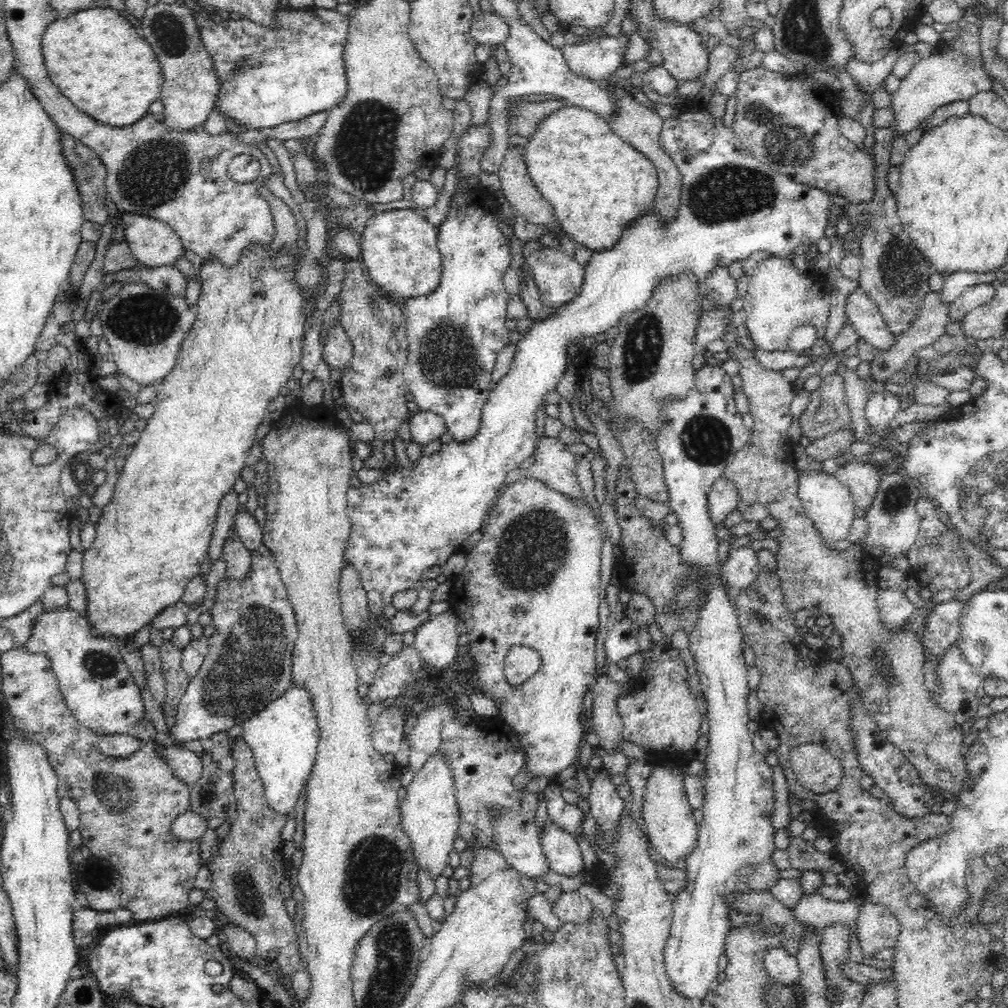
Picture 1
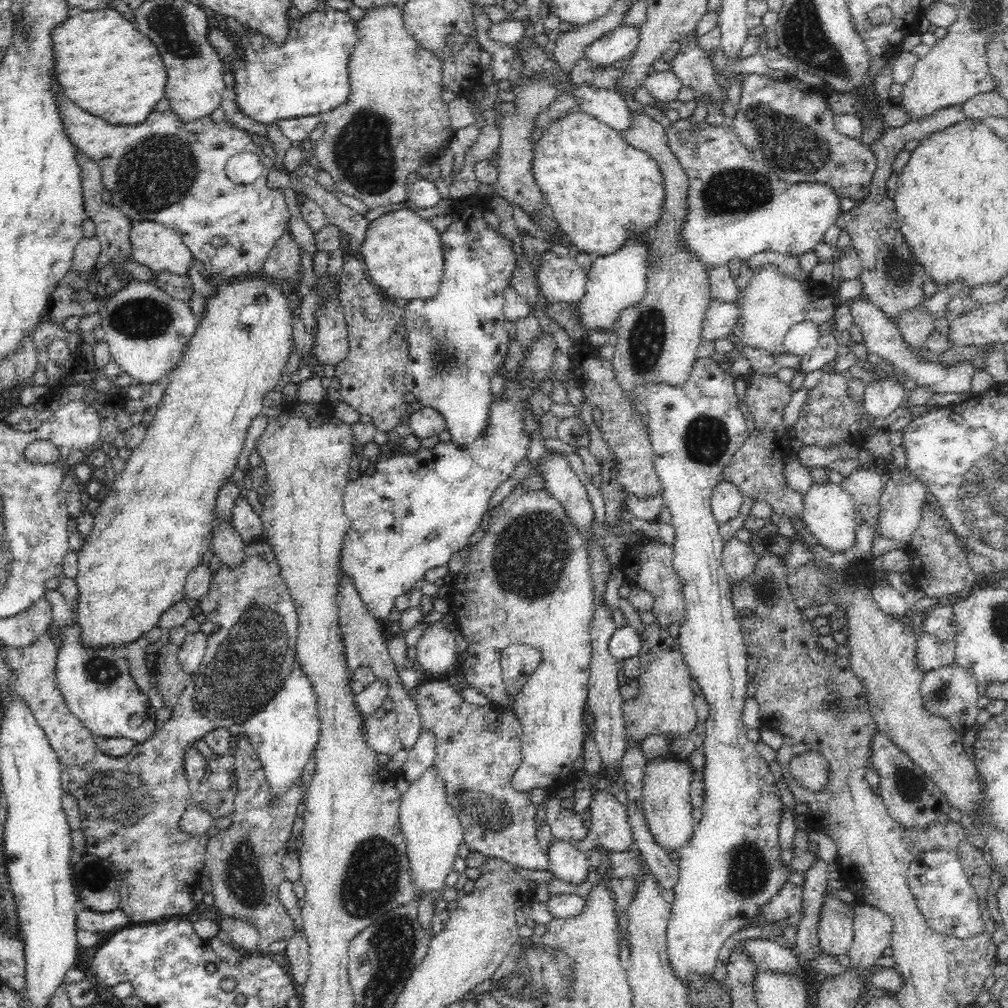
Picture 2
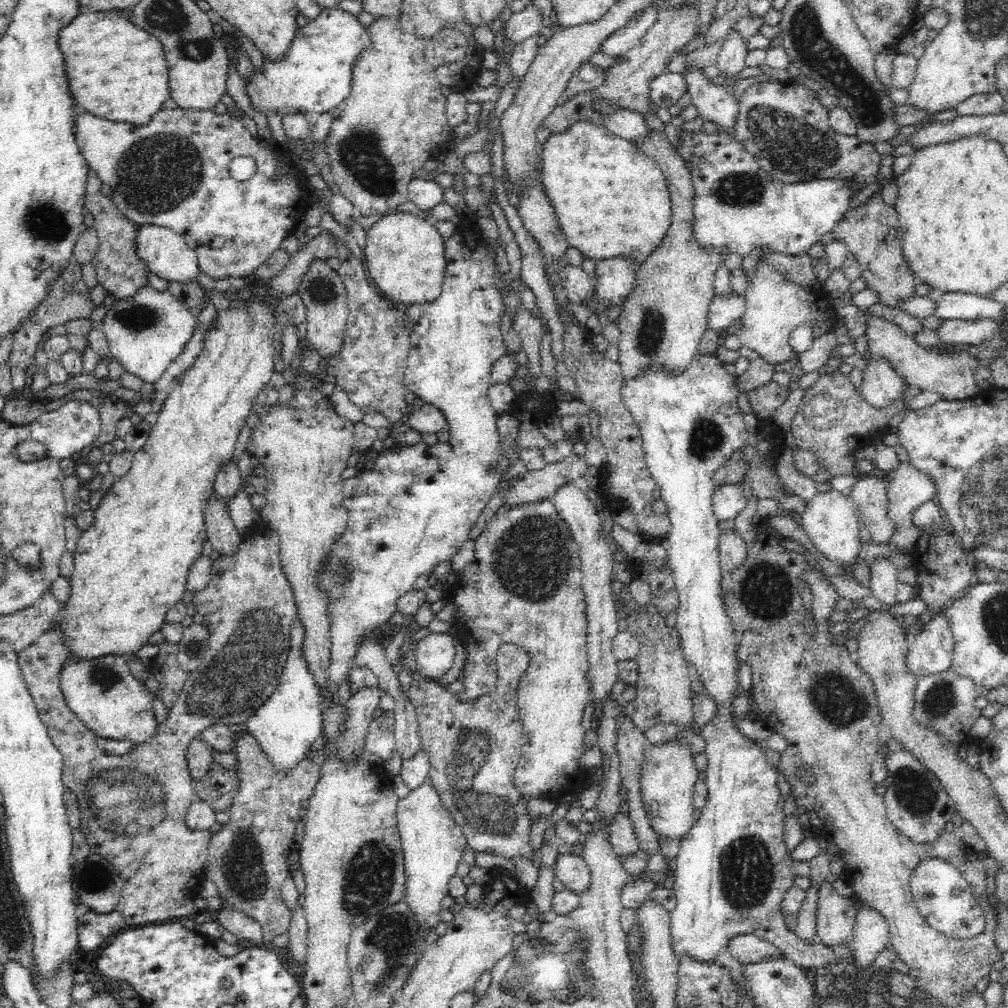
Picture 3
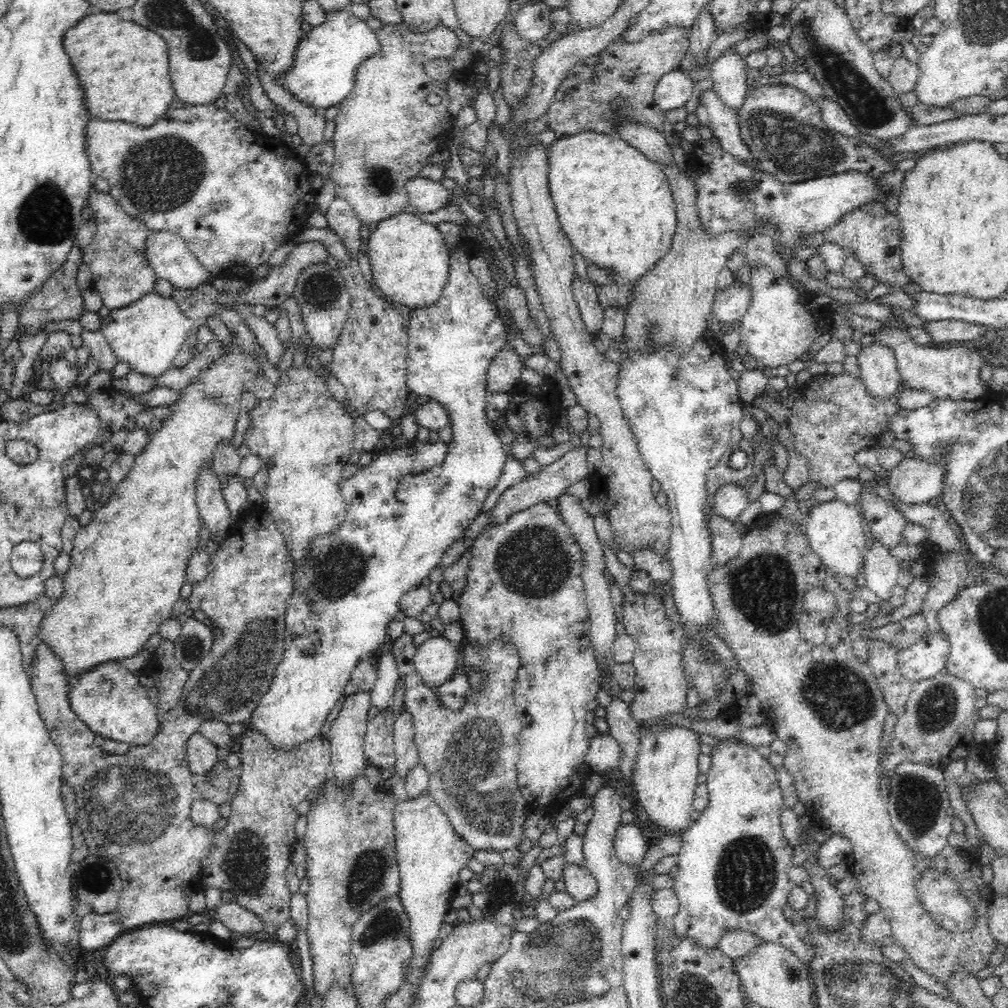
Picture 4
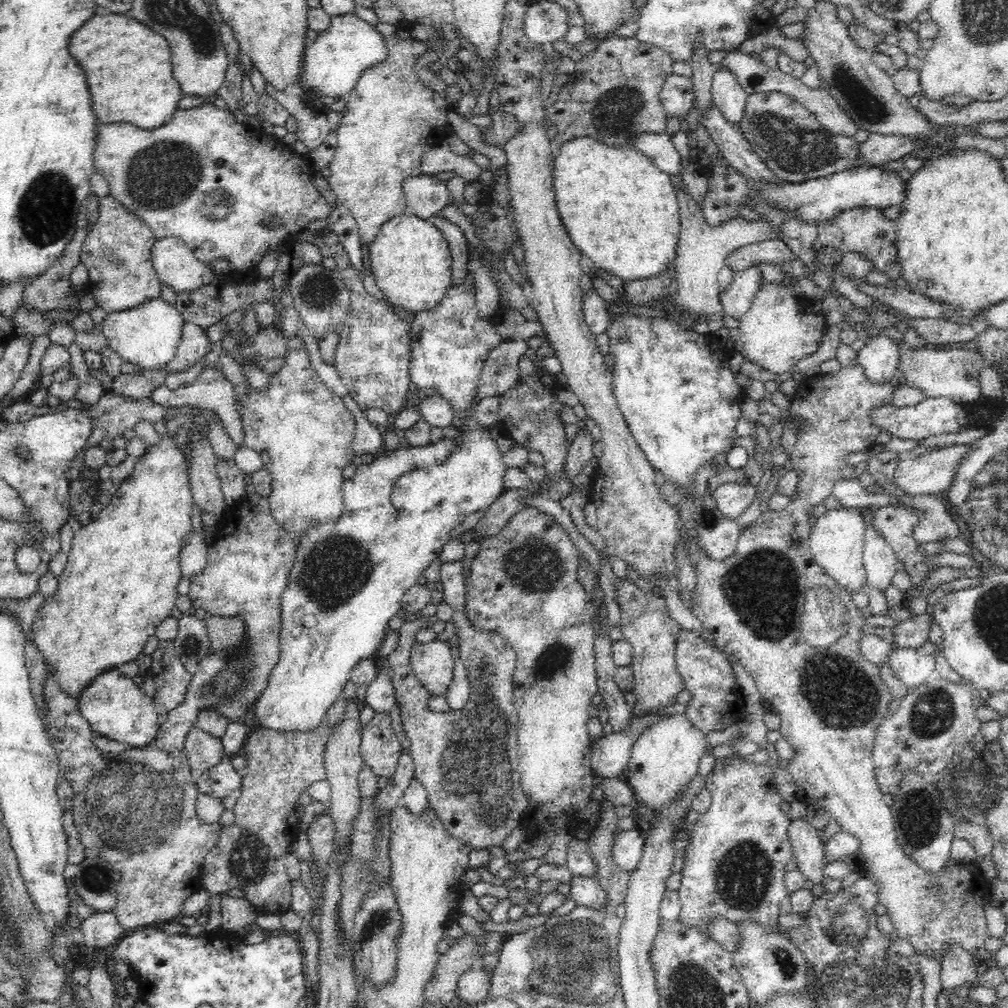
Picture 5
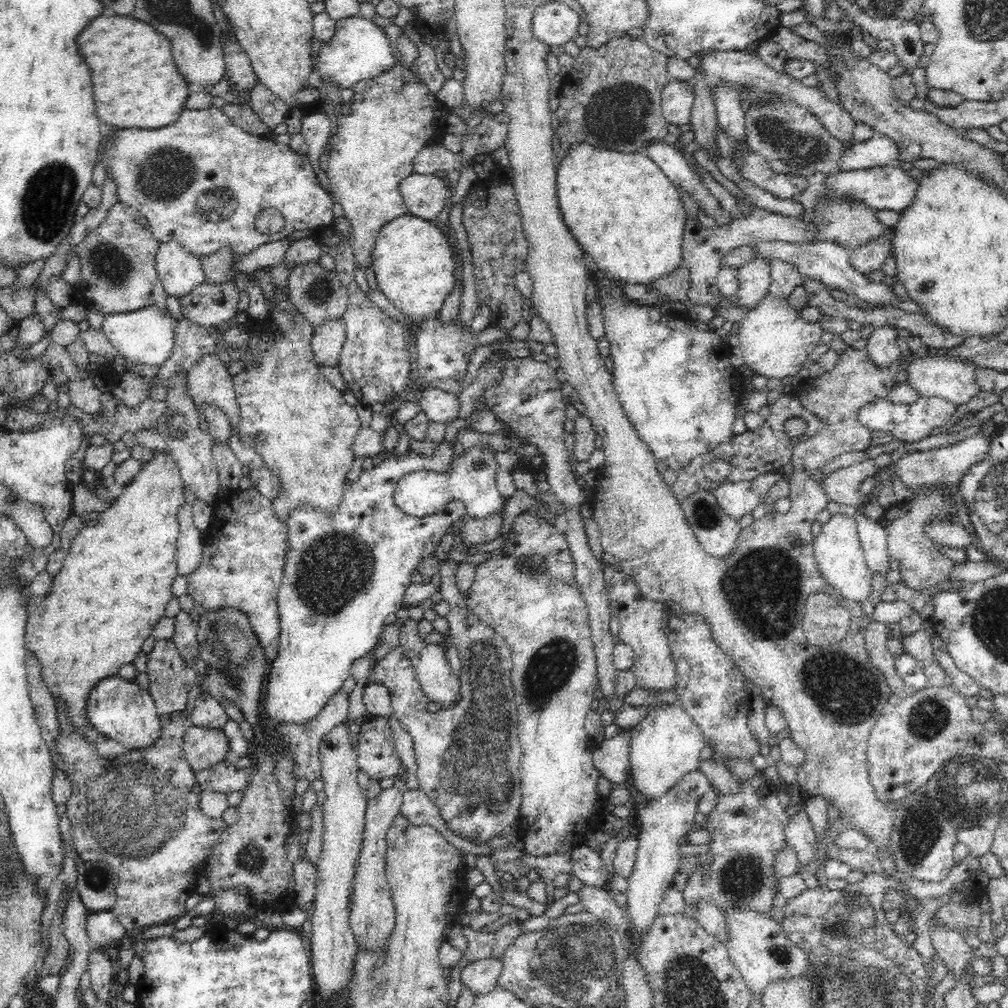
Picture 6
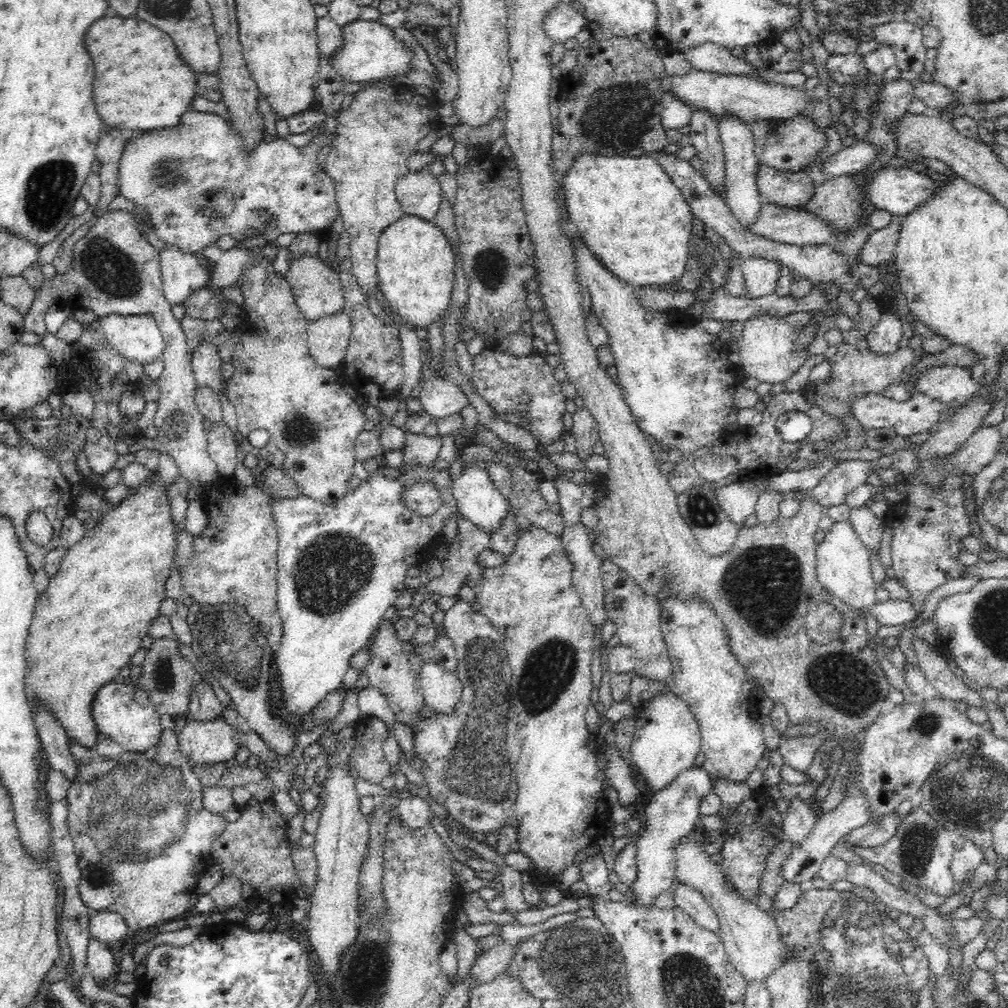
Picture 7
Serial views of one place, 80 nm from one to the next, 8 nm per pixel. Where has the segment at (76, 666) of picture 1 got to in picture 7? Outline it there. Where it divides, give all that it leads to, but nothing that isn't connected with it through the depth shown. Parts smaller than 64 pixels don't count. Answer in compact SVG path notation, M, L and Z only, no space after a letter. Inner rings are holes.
M110 681L104 685L95 693L91 711L99 732L121 744L124 751L146 753L161 740L163 728L156 707L146 693L142 693L140 689L134 688L128 682Z

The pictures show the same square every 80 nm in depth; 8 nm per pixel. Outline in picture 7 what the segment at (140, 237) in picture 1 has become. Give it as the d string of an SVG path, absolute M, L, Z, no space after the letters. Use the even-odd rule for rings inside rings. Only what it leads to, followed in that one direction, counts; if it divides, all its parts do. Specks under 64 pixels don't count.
M166 244L159 255L162 290L171 305L184 302L192 292L207 286L207 269L200 264L197 254L186 254L178 245Z

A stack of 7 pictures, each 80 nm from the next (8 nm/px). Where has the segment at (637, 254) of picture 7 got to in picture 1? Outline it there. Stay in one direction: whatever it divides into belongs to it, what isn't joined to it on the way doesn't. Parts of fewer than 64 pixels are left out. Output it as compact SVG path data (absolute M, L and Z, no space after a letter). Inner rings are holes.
M559 105L556 112L541 120L525 148L527 171L532 182L553 206L562 230L574 238L578 246L593 252L611 249L630 224L654 210L659 188L656 167L647 156L624 142L598 113L574 105L561 105L560 109Z

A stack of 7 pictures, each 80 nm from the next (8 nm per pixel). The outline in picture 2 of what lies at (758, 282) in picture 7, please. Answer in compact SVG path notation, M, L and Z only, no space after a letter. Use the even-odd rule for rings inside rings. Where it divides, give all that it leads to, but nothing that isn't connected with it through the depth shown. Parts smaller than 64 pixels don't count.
M712 300L707 308L701 330L701 338L704 340L718 340L726 338L737 330L737 320L741 315L741 305L734 303L722 303Z

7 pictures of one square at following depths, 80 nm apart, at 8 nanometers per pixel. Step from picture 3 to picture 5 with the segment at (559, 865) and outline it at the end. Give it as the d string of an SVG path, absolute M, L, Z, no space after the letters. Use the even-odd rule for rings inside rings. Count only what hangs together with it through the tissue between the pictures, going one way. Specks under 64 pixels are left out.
M572 875L569 886L569 898L576 905L596 909L599 914L606 912L607 894L596 879Z

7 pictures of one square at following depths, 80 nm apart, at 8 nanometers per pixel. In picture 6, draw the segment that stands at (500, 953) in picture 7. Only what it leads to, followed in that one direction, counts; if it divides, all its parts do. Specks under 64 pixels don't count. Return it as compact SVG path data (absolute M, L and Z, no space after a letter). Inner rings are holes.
M501 956L485 958L468 963L460 976L462 988L466 987L472 995L489 994L495 990L500 974L504 970Z

